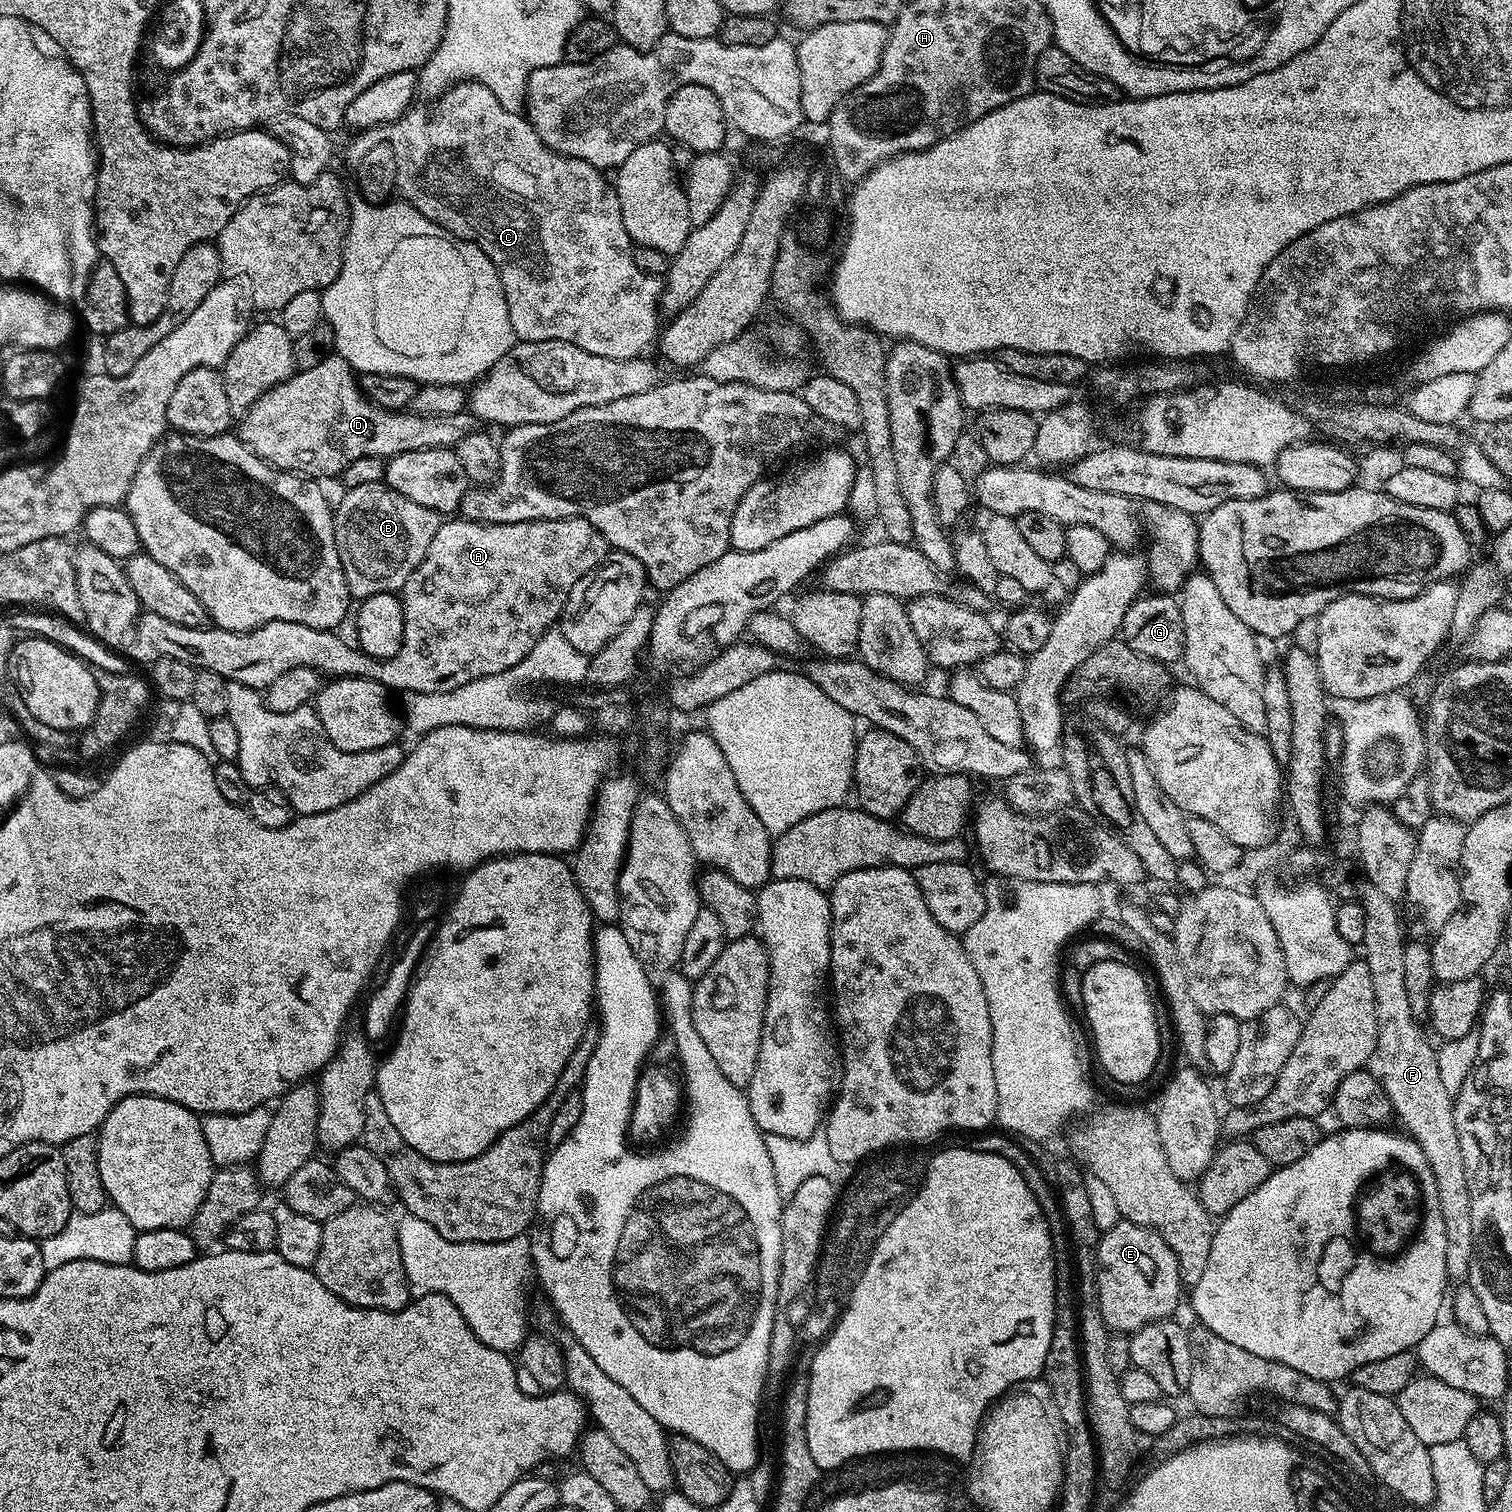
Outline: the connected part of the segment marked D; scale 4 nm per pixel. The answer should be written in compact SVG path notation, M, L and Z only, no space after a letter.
M330 354L318 366L297 371L286 382L271 388L243 417L244 425L238 429L241 440L254 454L284 472L295 472L309 478L339 477L348 465L358 458L371 456L397 456L410 450L455 449L468 435L477 431L478 421L465 410L453 416L421 416L419 412L401 410L391 412L370 402L360 388L357 373L338 355Z

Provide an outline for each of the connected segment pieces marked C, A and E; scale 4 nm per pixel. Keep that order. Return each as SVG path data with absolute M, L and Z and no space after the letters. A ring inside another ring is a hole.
M465 80L453 84L447 92L439 97L437 108L427 112L419 106L409 110L401 120L393 124L384 124L379 129L369 128L361 131L352 140L348 148L348 164L356 171L356 184L360 187L359 195L371 204L386 204L393 199L392 192L397 192L401 201L412 204L422 215L430 218L438 226L442 226L459 240L475 242L478 247L488 255L490 262L500 275L500 281L506 292L506 302L510 310L510 326L514 326L517 341L529 340L530 342L570 342L590 354L602 354L602 358L618 358L619 360L635 360L643 357L648 347L653 347L658 333L662 328L662 309L660 306L660 293L662 280L659 276L642 274L638 266L634 266L632 257L633 243L626 234L626 226L622 222L622 206L618 202L618 194L601 169L595 168L590 162L582 162L578 158L559 156L550 150L538 138L534 126L521 115L520 112L511 112L486 90L486 86L475 84L473 80ZM380 144L380 156L368 156Z
M567 516L564 520L531 520L509 524L480 524L477 520L448 518L441 523L426 558L410 574L407 587L412 588L410 614L404 617L404 641L402 650L389 660L370 658L355 643L343 640L336 630L311 628L298 622L270 622L249 632L231 632L215 626L178 626L162 618L162 614L144 612L136 622L130 653L144 666L150 666L158 658L178 658L201 672L222 674L233 684L263 690L274 678L286 674L286 670L298 667L314 668L328 678L366 678L378 682L396 694L417 692L438 694L446 690L458 690L466 682L474 682L483 676L498 674L518 666L530 650L559 621L564 613L570 590L587 572L593 572L604 563L610 549L606 538L590 526L581 516Z
M1121 1219L1119 1224L1103 1233L1100 1245L1096 1248L1096 1296L1100 1300L1100 1316L1108 1329L1116 1334L1131 1334L1147 1324L1169 1319L1173 1315L1172 1311L1180 1304L1182 1285L1179 1261L1174 1250L1166 1246L1157 1232L1131 1224L1129 1220Z

